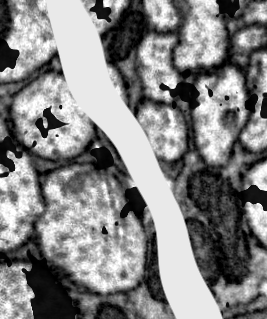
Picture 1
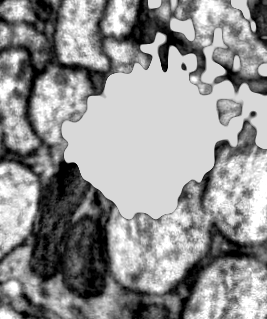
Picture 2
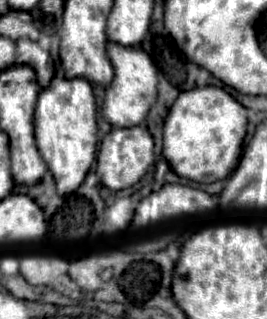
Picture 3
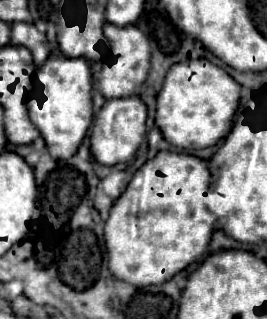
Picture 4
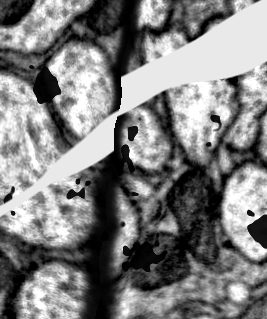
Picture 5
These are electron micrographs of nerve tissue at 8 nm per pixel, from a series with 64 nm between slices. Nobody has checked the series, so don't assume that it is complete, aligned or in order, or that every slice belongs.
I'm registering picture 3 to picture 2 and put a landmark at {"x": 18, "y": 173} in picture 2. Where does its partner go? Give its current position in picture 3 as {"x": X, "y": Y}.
{"x": 23, "y": 211}

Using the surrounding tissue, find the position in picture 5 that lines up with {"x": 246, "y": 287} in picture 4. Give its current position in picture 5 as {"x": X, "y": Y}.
{"x": 55, "y": 299}

